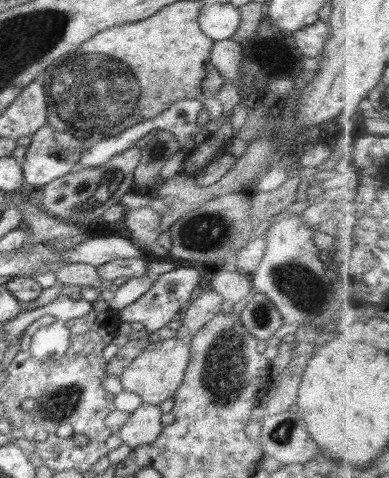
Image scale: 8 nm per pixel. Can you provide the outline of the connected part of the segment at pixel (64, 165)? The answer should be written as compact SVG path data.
M50 124L42 125L42 128L31 136L31 140L25 153L25 160L22 162L22 171L25 182L37 189L42 189L48 182L59 179L70 172L78 171L82 152L90 148L90 141L86 137L76 138L74 134L61 132Z

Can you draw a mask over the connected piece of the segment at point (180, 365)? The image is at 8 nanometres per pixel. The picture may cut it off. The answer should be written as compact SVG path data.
M178 337L151 341L121 374L123 388L138 394L146 404L159 405L176 394L184 380L190 357L191 342Z

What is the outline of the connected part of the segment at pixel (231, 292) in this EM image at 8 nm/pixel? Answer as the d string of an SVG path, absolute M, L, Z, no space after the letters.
M222 269L215 272L209 288L218 292L224 301L237 303L248 296L249 292L253 290L253 285L250 275L237 270L226 271Z

